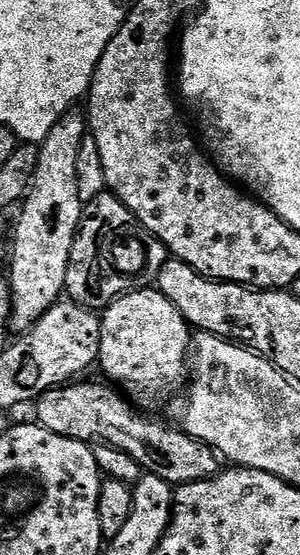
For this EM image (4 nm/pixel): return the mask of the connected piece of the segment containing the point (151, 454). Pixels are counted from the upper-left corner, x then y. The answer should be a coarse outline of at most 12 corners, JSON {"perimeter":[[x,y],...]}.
{"perimeter":[[70,382],[34,404],[40,427],[114,446],[173,486],[221,457],[128,408],[115,387]]}

